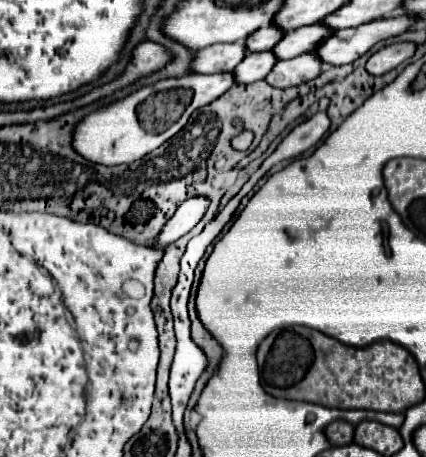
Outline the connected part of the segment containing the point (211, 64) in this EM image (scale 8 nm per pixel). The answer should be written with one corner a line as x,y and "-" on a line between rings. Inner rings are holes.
212,44
196,52
192,70
198,74
216,74
216,72
232,72
246,56
246,44

